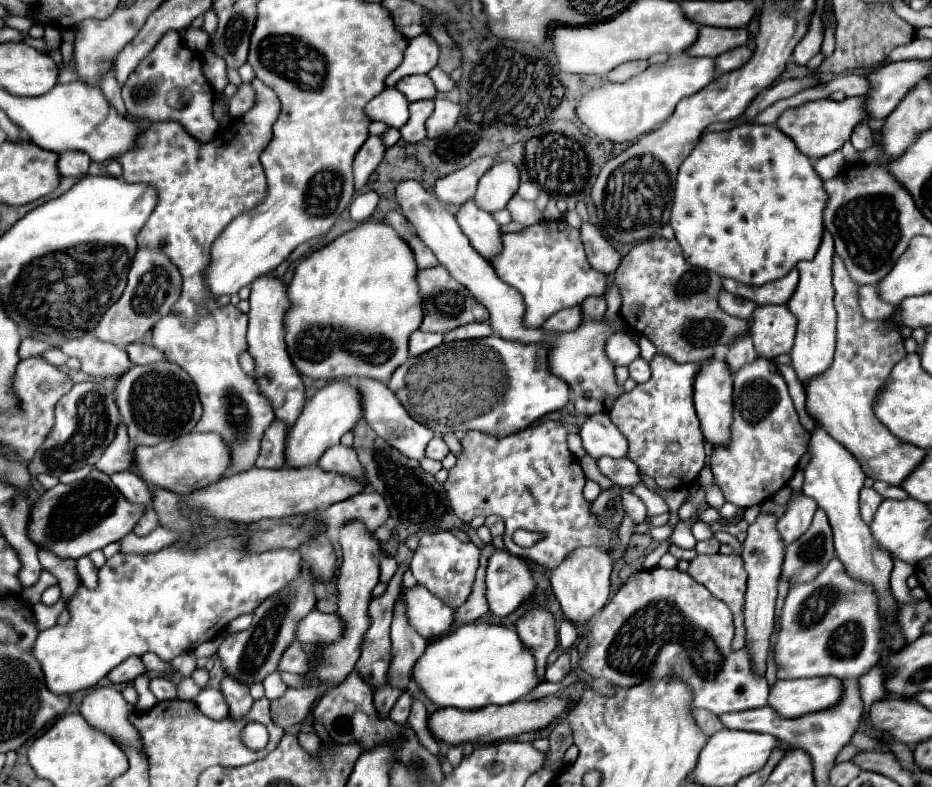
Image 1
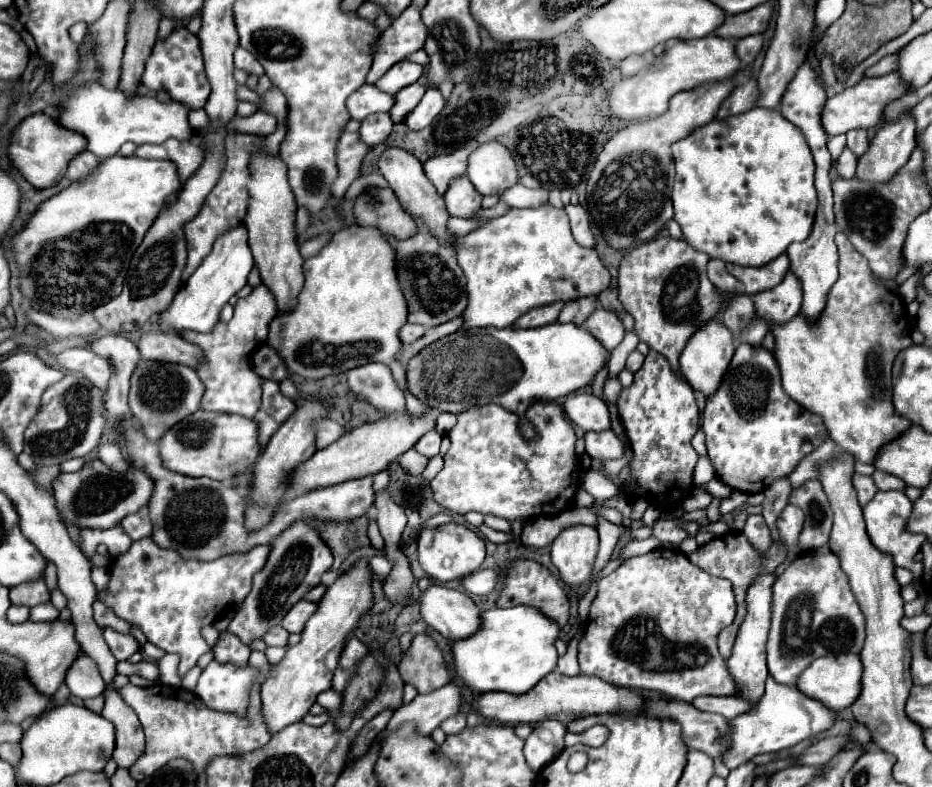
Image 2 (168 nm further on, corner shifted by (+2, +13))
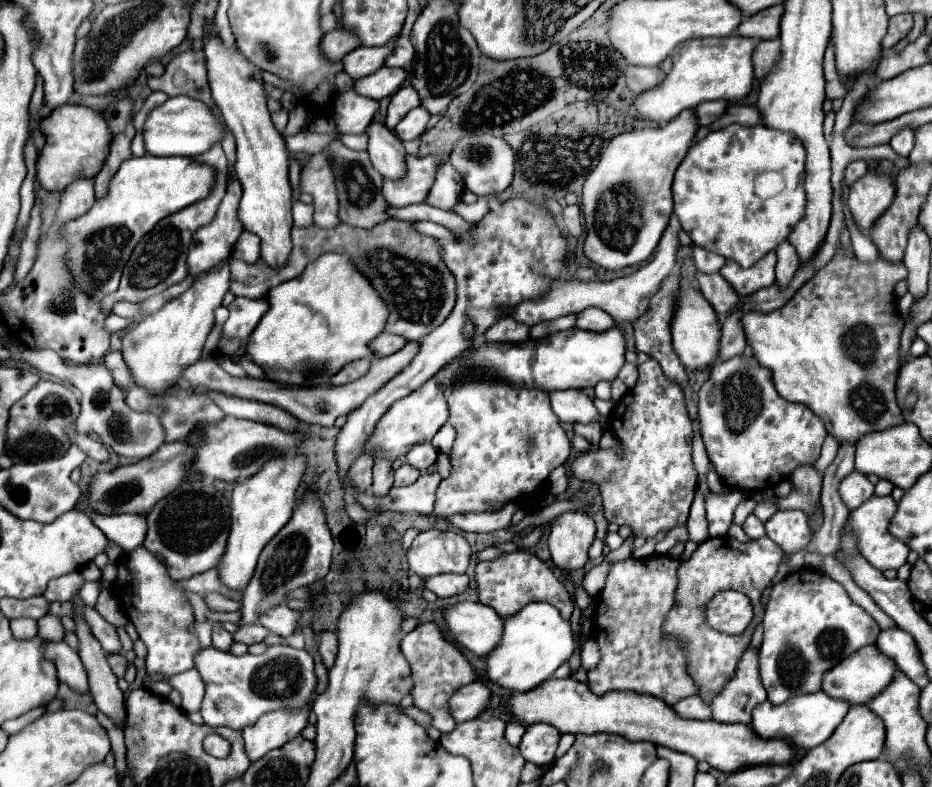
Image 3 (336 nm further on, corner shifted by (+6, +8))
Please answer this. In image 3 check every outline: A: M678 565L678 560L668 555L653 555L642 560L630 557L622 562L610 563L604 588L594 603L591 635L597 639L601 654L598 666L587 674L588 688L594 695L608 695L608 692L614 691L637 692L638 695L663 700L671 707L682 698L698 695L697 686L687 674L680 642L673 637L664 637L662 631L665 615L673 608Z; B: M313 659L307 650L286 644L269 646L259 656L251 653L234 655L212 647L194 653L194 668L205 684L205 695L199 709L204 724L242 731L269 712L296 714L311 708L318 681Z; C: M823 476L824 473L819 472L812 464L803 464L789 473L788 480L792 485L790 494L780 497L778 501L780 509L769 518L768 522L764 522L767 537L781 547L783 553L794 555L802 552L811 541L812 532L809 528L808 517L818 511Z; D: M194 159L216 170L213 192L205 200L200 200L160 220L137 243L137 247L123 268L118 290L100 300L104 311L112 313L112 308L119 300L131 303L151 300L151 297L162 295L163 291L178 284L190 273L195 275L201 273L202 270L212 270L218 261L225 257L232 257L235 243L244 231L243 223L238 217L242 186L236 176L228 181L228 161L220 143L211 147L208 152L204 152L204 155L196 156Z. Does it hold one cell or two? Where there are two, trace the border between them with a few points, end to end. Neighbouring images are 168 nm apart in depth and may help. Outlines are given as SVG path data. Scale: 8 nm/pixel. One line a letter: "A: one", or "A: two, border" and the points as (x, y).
A: one
B: one
C: two, border (780, 509), (802, 509), (808, 516)
D: two, border (228, 181), (214, 216), (192, 235), (185, 260), (190, 272)

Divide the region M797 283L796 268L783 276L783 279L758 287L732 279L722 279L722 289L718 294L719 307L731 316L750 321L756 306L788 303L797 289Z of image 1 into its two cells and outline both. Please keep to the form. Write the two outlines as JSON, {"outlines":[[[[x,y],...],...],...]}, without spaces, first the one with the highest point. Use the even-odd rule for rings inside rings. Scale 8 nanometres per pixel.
{"outlines":[[[[793,268],[788,274],[783,276],[783,279],[774,280],[758,287],[739,283],[732,279],[722,279],[722,289],[735,296],[740,296],[740,298],[751,300],[758,306],[762,306],[788,303],[789,298],[797,289],[797,283],[798,271]]],[[[721,289],[719,292],[718,303],[719,307],[727,312],[727,314],[746,321],[750,321],[752,319],[755,307],[758,306],[755,302],[740,298],[740,296],[735,296],[727,292],[725,289]]]]}

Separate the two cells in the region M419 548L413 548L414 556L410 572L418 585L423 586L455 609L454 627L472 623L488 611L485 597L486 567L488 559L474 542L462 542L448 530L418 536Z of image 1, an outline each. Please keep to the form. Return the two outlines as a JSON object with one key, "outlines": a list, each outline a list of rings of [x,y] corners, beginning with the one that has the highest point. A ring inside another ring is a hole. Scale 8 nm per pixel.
{"outlines":[[[[448,530],[426,533],[418,536],[419,548],[413,548],[414,556],[410,563],[410,572],[418,585],[423,586],[443,600],[447,606],[457,609],[470,596],[473,581],[481,557],[480,548],[474,542],[462,542]]],[[[481,555],[476,578],[473,581],[470,596],[463,603],[460,608],[455,609],[454,612],[454,627],[472,623],[478,618],[481,618],[488,611],[488,604],[485,597],[486,591],[486,567],[488,559],[486,556]]]]}

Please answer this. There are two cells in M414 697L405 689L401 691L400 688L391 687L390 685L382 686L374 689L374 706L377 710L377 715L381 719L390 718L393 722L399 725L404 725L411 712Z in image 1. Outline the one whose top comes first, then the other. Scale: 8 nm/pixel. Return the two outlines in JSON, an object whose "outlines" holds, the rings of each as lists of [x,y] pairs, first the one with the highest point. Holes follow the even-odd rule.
{"outlines":[[[[390,685],[374,689],[374,706],[379,718],[390,718],[390,712],[393,711],[393,707],[395,707],[401,694],[400,688],[391,687]]],[[[407,689],[402,691],[395,707],[393,707],[393,711],[390,712],[390,720],[393,720],[393,722],[399,725],[404,725],[407,722],[407,718],[409,718],[413,699],[414,697],[411,696]]]]}

